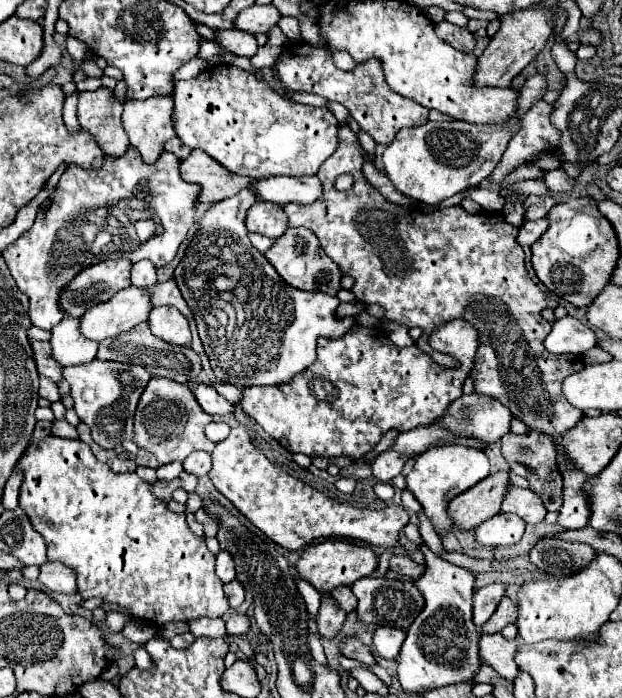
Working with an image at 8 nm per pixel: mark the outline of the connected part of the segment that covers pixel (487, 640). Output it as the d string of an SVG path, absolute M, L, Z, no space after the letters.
M480 632L480 642L478 642L478 654L482 662L492 666L502 678L514 680L516 676L516 640L506 640L502 634L486 634Z

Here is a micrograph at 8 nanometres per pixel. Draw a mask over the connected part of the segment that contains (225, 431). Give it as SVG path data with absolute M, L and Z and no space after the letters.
M210 422L210 424L206 426L206 436L208 436L212 442L222 442L228 434L230 434L230 426L224 424L224 422Z

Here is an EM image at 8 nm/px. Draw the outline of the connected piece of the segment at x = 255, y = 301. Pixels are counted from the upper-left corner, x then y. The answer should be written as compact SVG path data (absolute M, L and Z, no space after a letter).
M244 188L232 198L212 204L212 208L202 216L200 228L196 230L184 258L174 272L174 280L198 324L198 334L210 358L216 380L234 384L240 390L246 386L278 386L288 382L316 360L318 336L340 338L354 326L352 316L336 316L336 308L340 304L336 296L322 292L302 292L288 286L272 268L272 264L250 246L244 218L254 202L256 194L250 188Z

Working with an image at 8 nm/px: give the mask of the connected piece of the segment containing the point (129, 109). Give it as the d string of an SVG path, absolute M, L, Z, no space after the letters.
M154 96L148 100L124 100L122 126L134 148L140 150L142 160L152 164L164 152L164 142L174 138L172 126L172 96Z

